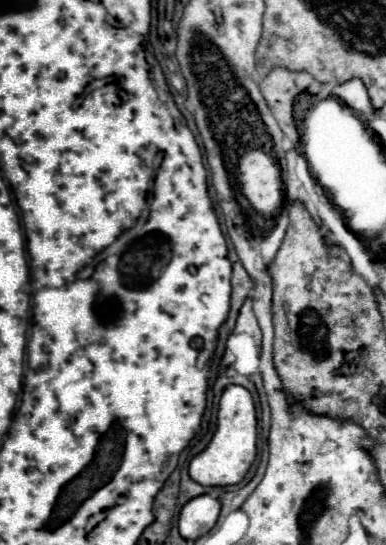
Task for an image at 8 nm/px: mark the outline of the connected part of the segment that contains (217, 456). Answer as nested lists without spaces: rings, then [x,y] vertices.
[[[227,386],[221,394],[219,400],[219,410],[217,410],[217,430],[211,438],[211,442],[207,444],[207,448],[203,448],[189,464],[189,476],[201,484],[201,486],[229,486],[229,484],[237,484],[243,480],[243,476],[247,474],[247,470],[251,468],[255,456],[257,456],[257,418],[255,418],[255,404],[251,394],[243,388],[243,386]]]

